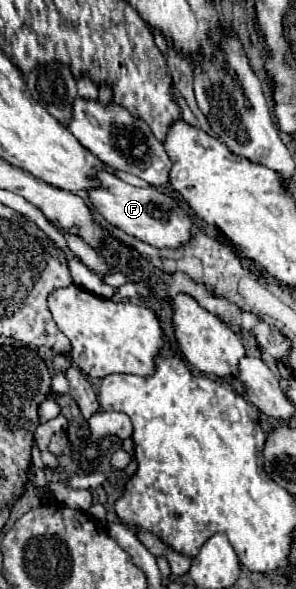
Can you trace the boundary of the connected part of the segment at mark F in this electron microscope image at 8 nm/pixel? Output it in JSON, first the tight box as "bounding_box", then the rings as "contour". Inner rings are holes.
{"bounding_box":[88,169,194,249],"contour":[[[106,169],[98,171],[98,179],[102,181],[102,189],[90,189],[88,195],[90,195],[96,211],[110,225],[114,225],[114,227],[126,231],[128,235],[132,235],[152,247],[158,247],[158,249],[178,249],[180,245],[188,243],[190,237],[194,235],[194,231],[192,231],[194,223],[190,221],[190,217],[182,209],[172,209],[170,207],[172,197],[164,195],[162,191],[158,191],[154,187],[142,189],[142,187],[128,185]]]}

